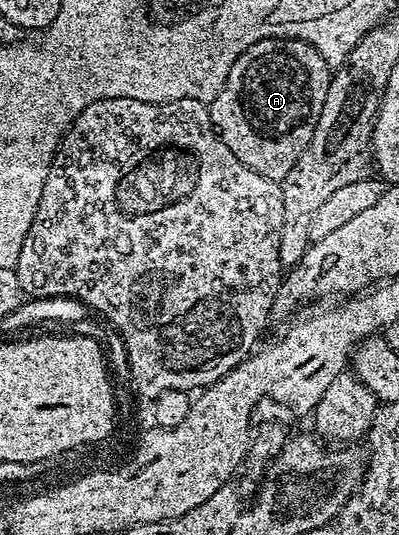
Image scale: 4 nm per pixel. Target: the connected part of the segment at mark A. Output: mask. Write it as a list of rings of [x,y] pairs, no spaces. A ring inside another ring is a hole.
[[[262,38],[260,42],[250,46],[237,59],[229,72],[229,76],[225,80],[223,91],[209,103],[211,122],[215,125],[215,130],[219,133],[220,140],[226,144],[229,152],[233,152],[233,156],[237,156],[237,160],[241,160],[241,164],[245,164],[245,168],[253,168],[253,172],[257,172],[274,182],[282,183],[283,178],[289,176],[289,172],[297,164],[297,160],[303,154],[306,154],[308,148],[311,146],[315,129],[321,120],[321,108],[325,108],[325,92],[329,92],[332,73],[332,67],[327,65],[327,62],[321,56],[321,52],[317,52],[317,48],[313,48],[305,40],[301,40],[300,38]]]

